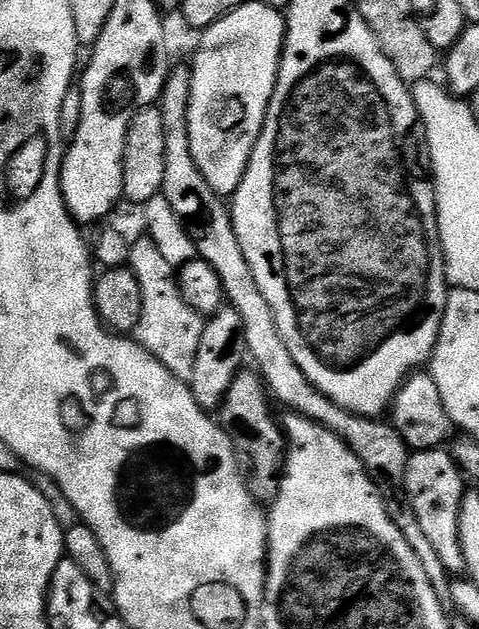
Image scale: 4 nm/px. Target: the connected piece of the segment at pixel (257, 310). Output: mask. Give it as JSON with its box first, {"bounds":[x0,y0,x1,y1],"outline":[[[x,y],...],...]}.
{"bounds":[156,63,451,600],"outline":[[[182,63],[176,64],[175,67],[173,64],[166,72],[166,84],[156,104],[164,117],[162,195],[168,199],[176,217],[189,232],[191,241],[195,243],[197,258],[208,261],[212,269],[216,269],[222,282],[223,296],[228,300],[229,306],[234,307],[236,313],[240,313],[240,321],[244,321],[246,354],[251,360],[254,358],[253,366],[257,374],[262,376],[267,392],[277,402],[279,399],[286,406],[287,412],[308,417],[308,421],[321,423],[349,445],[352,453],[356,453],[356,457],[364,465],[370,480],[374,482],[374,488],[378,490],[378,496],[382,498],[388,517],[392,517],[396,529],[404,533],[404,541],[412,545],[416,558],[420,560],[428,581],[432,581],[439,599],[449,600],[451,576],[444,569],[444,561],[440,561],[436,549],[432,549],[427,535],[422,532],[420,521],[416,513],[412,513],[412,505],[406,496],[405,487],[402,486],[406,466],[412,454],[410,448],[400,437],[393,423],[378,417],[357,415],[348,409],[340,409],[340,405],[336,405],[331,399],[324,397],[324,393],[316,390],[312,381],[304,377],[304,369],[300,369],[300,365],[292,361],[292,353],[288,353],[288,345],[284,345],[280,337],[272,309],[264,293],[260,293],[256,285],[256,277],[252,277],[252,269],[244,257],[244,249],[240,249],[240,241],[236,237],[234,228],[234,218],[230,216],[227,200],[214,192],[212,185],[208,185],[208,181],[204,181],[204,173],[200,173],[196,165],[196,157],[192,157],[192,145],[188,133],[191,89],[191,68],[187,64],[186,67]]]}

